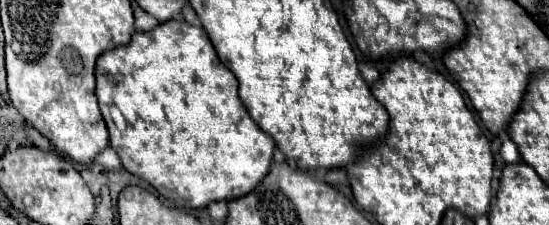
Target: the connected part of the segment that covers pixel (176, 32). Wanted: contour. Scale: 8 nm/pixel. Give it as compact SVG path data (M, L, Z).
M173 19L151 31L135 31L127 45L99 55L95 79L99 109L109 129L109 145L117 151L121 165L151 183L175 205L195 209L207 207L213 201L237 199L253 191L269 173L275 141L247 113L237 95L239 83L235 75L219 61L215 47L201 27Z

